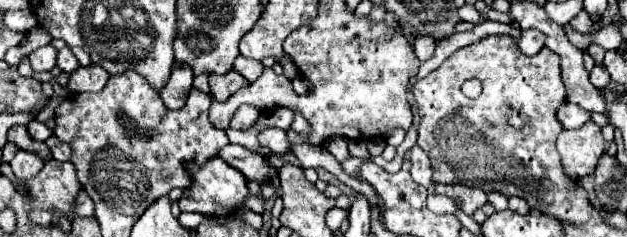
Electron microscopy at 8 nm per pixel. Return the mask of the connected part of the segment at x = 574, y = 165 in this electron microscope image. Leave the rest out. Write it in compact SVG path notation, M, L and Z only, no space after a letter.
M588 120L578 130L562 130L556 142L562 166L570 178L584 178L594 172L598 158L606 150L600 126Z

